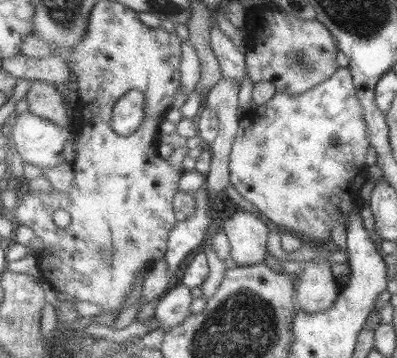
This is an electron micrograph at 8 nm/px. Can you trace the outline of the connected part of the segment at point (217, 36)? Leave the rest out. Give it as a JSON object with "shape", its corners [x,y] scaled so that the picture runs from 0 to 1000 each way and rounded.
{"shape":[[[537,47],[534,126],[557,176],[562,215],[587,221],[602,240],[617,204],[617,154],[599,145],[584,115],[559,92]]]}

